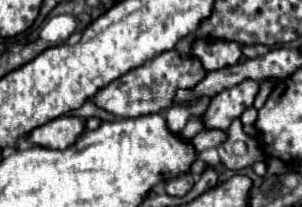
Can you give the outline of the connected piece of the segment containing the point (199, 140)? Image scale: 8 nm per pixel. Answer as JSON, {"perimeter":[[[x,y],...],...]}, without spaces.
{"perimeter":[[[204,129],[202,133],[194,135],[192,137],[192,145],[196,149],[196,153],[204,151],[204,149],[210,149],[210,147],[218,147],[220,143],[224,143],[228,137],[226,131],[220,131],[220,129]]]}

